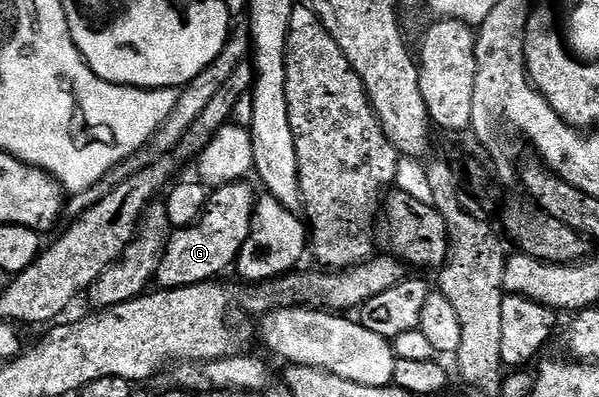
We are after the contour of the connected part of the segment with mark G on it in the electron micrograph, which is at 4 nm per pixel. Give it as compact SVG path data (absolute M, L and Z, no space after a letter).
M247 182L221 185L210 193L205 207L198 220L186 228L175 228L167 237L167 245L163 251L163 257L159 263L157 284L160 289L184 288L194 284L206 284L214 281L227 267L238 261L240 252L247 245L253 231L251 219L257 216L257 195Z

